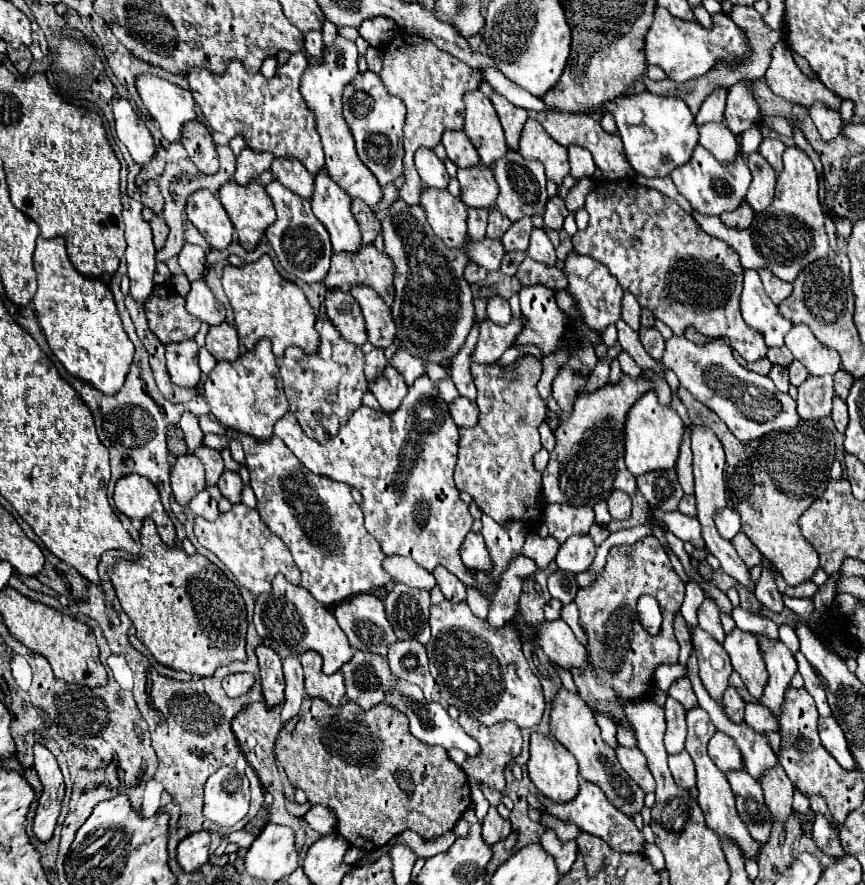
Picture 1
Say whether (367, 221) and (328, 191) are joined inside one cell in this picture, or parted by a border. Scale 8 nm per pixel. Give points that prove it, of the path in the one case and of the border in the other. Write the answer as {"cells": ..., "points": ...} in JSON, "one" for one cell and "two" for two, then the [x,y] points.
{"cells":"two","points":[[352,199],[350,209],[360,228],[360,233],[362,236],[362,245]]}

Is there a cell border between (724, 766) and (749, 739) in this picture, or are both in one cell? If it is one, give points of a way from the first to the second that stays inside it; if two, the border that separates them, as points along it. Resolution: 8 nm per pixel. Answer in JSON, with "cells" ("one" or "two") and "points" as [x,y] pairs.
{"cells":"two","points":[[716,731],[724,732],[728,737],[732,738],[732,741],[735,741],[737,748],[741,751],[744,769]]}

